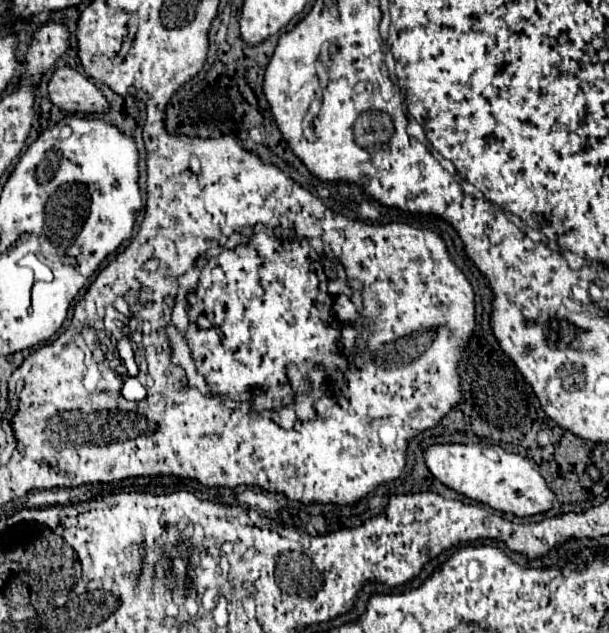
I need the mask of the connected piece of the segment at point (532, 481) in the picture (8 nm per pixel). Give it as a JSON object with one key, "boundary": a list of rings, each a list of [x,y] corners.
{"boundary":[[[433,445],[425,451],[425,463],[429,471],[449,489],[477,503],[489,505],[491,509],[513,513],[515,517],[533,517],[547,513],[557,501],[555,493],[527,459],[507,453],[497,445]]]}

